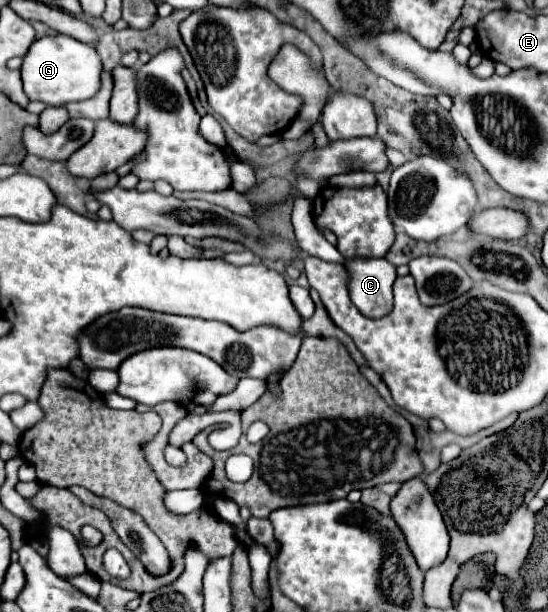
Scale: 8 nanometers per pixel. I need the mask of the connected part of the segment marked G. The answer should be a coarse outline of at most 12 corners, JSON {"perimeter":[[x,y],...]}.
{"perimeter":[[40,37],[20,73],[30,101],[60,107],[98,91],[92,45]]}

